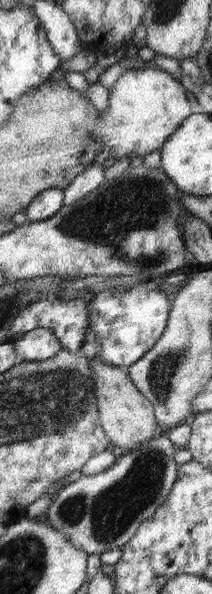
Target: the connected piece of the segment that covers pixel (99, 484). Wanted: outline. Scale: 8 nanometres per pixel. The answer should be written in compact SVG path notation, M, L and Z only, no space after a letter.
M167 434L141 443L139 448L124 452L109 469L97 475L81 476L79 479L65 485L57 493L55 501L47 507L47 521L56 531L60 531L70 539L72 545L85 553L103 554L115 549L121 549L134 534L143 521L149 520L167 500L178 479L179 464L173 455L177 446Z

